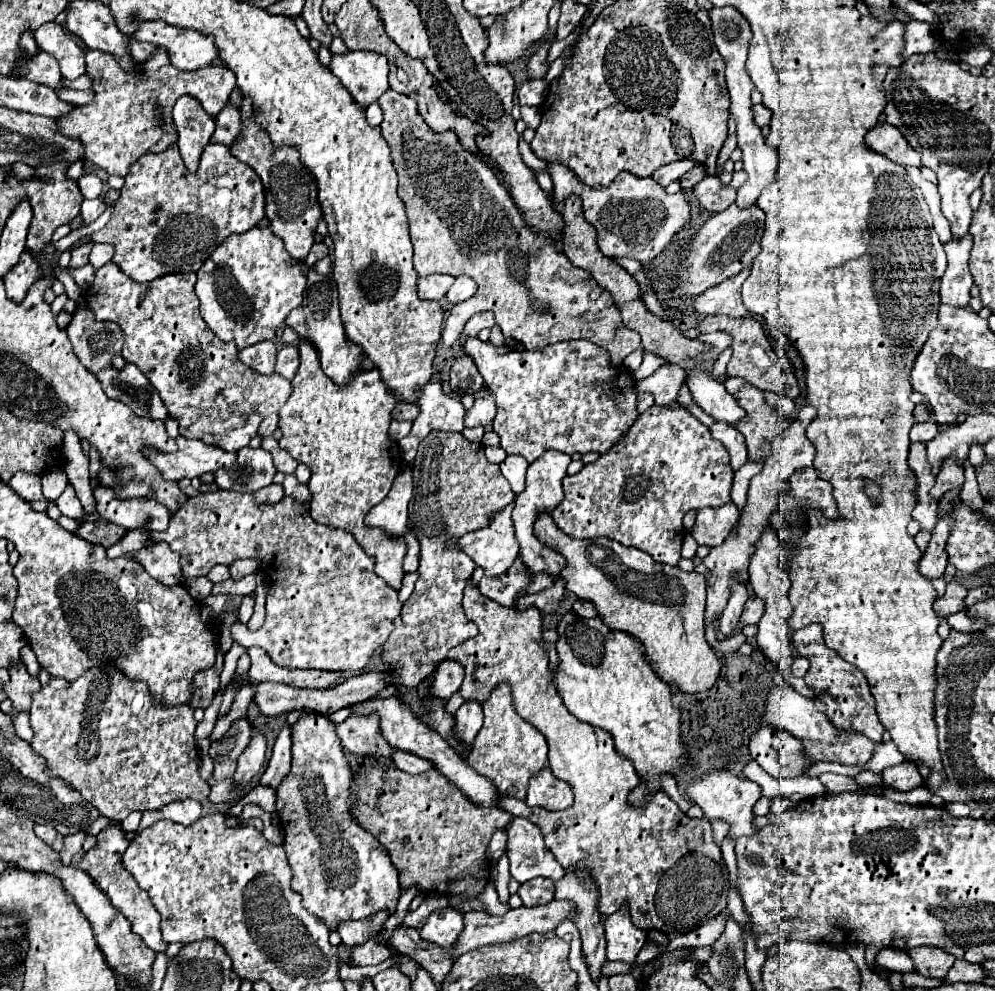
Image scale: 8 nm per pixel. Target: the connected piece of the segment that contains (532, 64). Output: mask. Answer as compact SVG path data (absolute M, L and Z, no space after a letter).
M541 42L537 52L533 56L529 56L529 60L527 60L527 78L529 80L545 78L545 74L549 72L549 66L551 66L547 60L549 48L551 48L551 42Z

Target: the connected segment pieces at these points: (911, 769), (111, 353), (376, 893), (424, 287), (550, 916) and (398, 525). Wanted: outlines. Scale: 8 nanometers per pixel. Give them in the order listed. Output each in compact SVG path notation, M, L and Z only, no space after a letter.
M901 762L883 770L883 784L897 792L909 792L923 784L923 778L913 762Z
M79 306L67 326L67 336L79 362L93 374L105 370L121 354L125 334L117 322L99 322L89 306Z
M313 712L303 714L291 726L291 740L291 772L281 780L277 788L277 816L285 834L283 848L287 852L293 872L291 888L301 894L303 906L311 914L327 922L329 930L335 930L337 924L343 920L361 920L383 908L395 912L401 890L397 870L389 858L389 852L385 852L379 840L373 838L373 834L365 830L351 814L351 802L355 800L355 794L351 790L353 774L337 738L335 724L329 722L325 716L315 716Z
M429 274L427 278L417 280L417 294L423 300L441 300L447 294L453 280L455 278L449 274Z
M551 900L549 904L543 904L543 906L521 906L521 908L511 908L505 916L491 916L483 910L471 910L471 912L465 912L465 930L459 934L455 946L449 950L449 956L451 960L457 960L461 954L465 952L471 952L471 950L477 950L481 946L491 946L491 944L501 944L501 942L511 942L511 940L517 940L517 938L523 938L527 934L533 934L533 932L549 932L549 930L555 930L555 926L567 918L567 912L573 910L573 904L571 902L565 902L565 900Z
M403 466L383 502L373 506L365 516L365 526L381 528L389 538L401 538L407 530L407 504L413 494L411 468Z

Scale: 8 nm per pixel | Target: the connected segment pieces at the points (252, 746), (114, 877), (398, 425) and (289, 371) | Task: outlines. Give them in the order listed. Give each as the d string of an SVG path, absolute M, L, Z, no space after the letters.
M253 732L249 746L237 760L237 770L233 774L233 782L237 786L249 784L251 778L261 770L263 760L265 760L265 738L259 732Z
M115 824L97 836L97 846L85 854L83 864L79 864L79 868L85 870L101 886L101 890L105 890L109 894L113 906L117 906L117 910L121 910L125 914L125 918L129 918L133 932L141 934L141 938L145 940L145 944L151 950L165 952L167 944L161 940L161 930L159 930L161 918L159 918L157 910L153 910L153 904L149 902L149 894L145 894L145 890L141 890L137 886L137 882L133 882L133 878L129 878L129 872L121 866L121 856L127 846L129 846L129 842L123 838L123 830L119 828L119 824Z
M393 420L391 426L389 426L389 436L395 442L399 442L401 438L405 438L409 434L409 430L411 430L411 422L397 422L397 420Z
M283 346L277 354L277 364L275 364L275 372L281 374L283 378L293 378L299 366L299 350L297 346Z

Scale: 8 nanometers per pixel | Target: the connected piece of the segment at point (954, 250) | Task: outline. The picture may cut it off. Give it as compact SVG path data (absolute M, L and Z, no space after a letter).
M967 232L963 238L951 238L945 244L949 266L941 278L941 302L951 306L967 306L971 300L973 276L969 272L969 252L973 236Z

